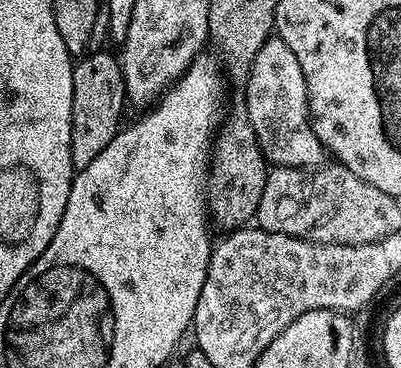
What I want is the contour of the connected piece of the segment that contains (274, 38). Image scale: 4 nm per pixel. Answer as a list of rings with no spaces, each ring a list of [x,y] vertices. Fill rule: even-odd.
[[[272,35],[261,51],[257,51],[251,64],[251,73],[247,76],[245,92],[249,123],[253,123],[257,143],[272,166],[314,169],[324,164],[323,144],[311,126],[307,84],[305,75],[301,75],[301,63],[297,63],[297,55],[289,51],[289,43],[282,41],[278,35]]]

